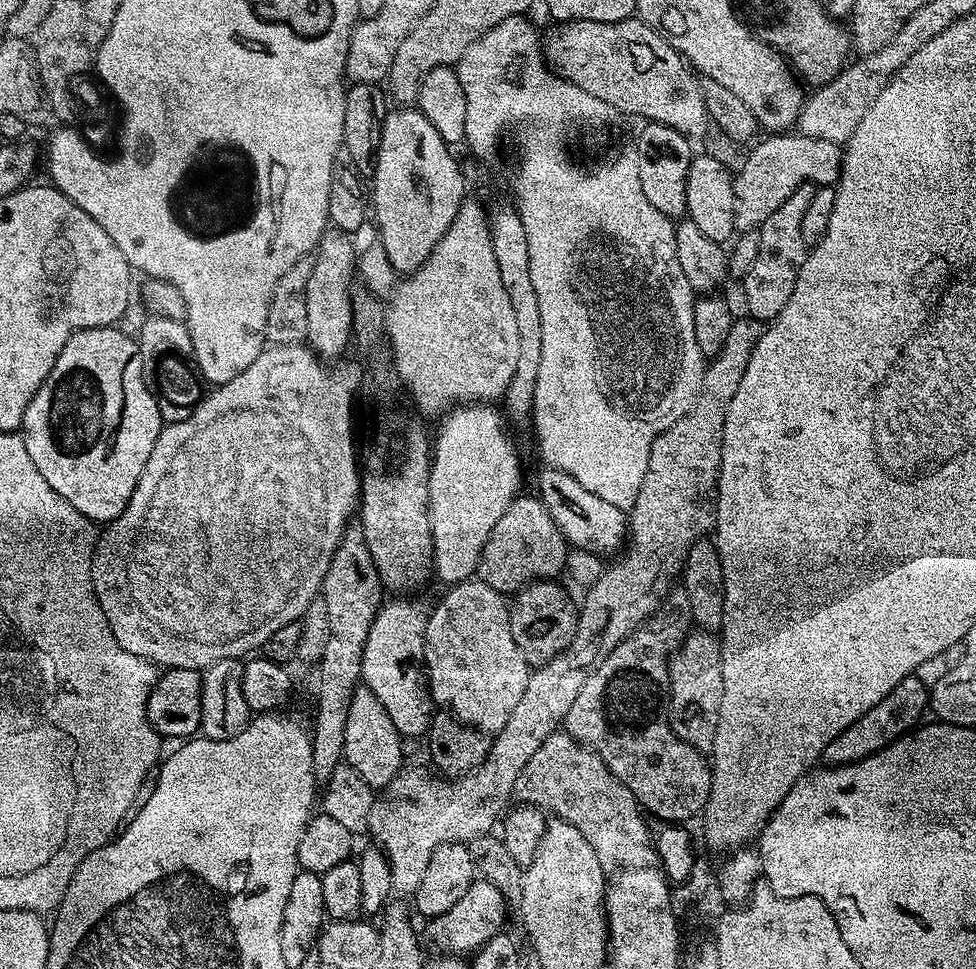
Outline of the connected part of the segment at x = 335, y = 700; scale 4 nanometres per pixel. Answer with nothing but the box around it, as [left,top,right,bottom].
[310,522,382,786]

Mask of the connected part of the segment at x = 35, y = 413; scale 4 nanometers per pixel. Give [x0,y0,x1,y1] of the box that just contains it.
[22,326,162,526]

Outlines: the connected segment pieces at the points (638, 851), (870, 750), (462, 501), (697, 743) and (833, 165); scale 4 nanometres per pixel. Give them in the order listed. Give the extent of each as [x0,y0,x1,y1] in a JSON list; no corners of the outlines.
[[513,730,657,870],[823,674,929,769],[428,402,521,582],[668,630,722,753],[732,134,841,234]]

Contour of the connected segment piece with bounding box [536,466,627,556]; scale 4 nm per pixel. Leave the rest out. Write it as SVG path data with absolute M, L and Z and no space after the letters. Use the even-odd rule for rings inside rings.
M546 466L538 476L538 489L543 504L550 510L560 533L575 549L585 549L599 556L615 555L627 539L627 515L617 504L603 501L596 494L591 494L588 488L582 486L570 474L557 468Z

